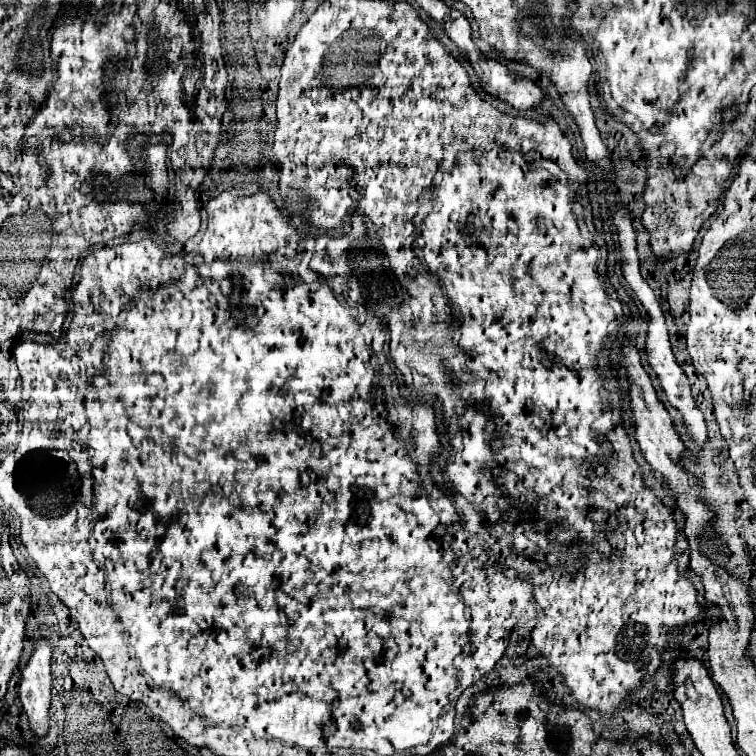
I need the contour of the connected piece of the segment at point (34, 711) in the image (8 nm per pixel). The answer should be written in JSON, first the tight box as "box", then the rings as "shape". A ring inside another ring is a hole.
{"box":[20,639,52,735],"shape":[[[34,639],[34,649],[20,677],[20,701],[30,717],[30,727],[36,735],[48,731],[48,707],[50,707],[50,657],[52,647],[48,639]]]}

